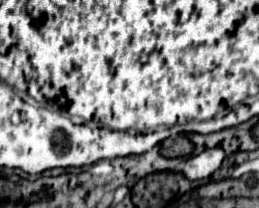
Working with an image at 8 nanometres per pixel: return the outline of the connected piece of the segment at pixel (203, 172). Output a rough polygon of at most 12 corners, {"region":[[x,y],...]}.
{"region":[[223,149],[191,155],[183,165],[189,181],[207,179],[219,169]]}

